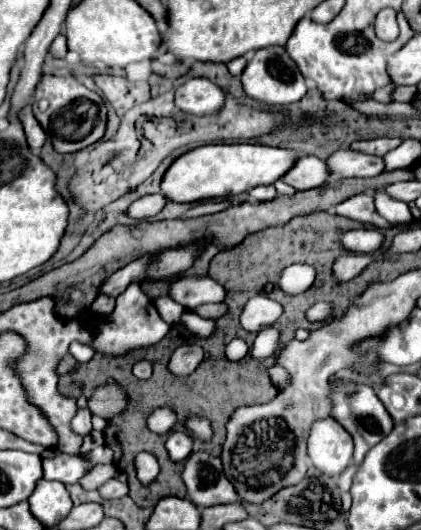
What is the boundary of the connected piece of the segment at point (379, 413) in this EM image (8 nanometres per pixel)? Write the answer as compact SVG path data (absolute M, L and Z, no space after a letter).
M345 382L331 386L331 390L333 390L331 392L331 398L333 398L331 416L335 420L339 420L339 424L353 436L353 440L355 440L353 460L355 460L355 464L361 464L363 456L393 430L393 420L389 416L389 412L385 412L385 406L377 398L375 390L371 386L367 386L367 384L355 384L353 382L351 390L347 394L345 394Z

